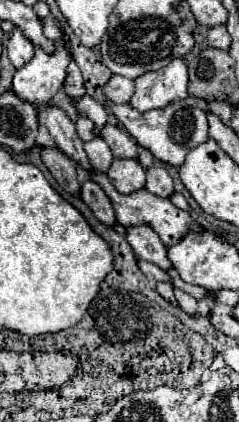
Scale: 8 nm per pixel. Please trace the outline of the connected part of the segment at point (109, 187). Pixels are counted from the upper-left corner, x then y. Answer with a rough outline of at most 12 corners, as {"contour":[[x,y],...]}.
{"contour":[[106,173],[90,179],[110,197],[120,225],[150,225],[166,247],[202,227],[146,189],[124,195]]}

